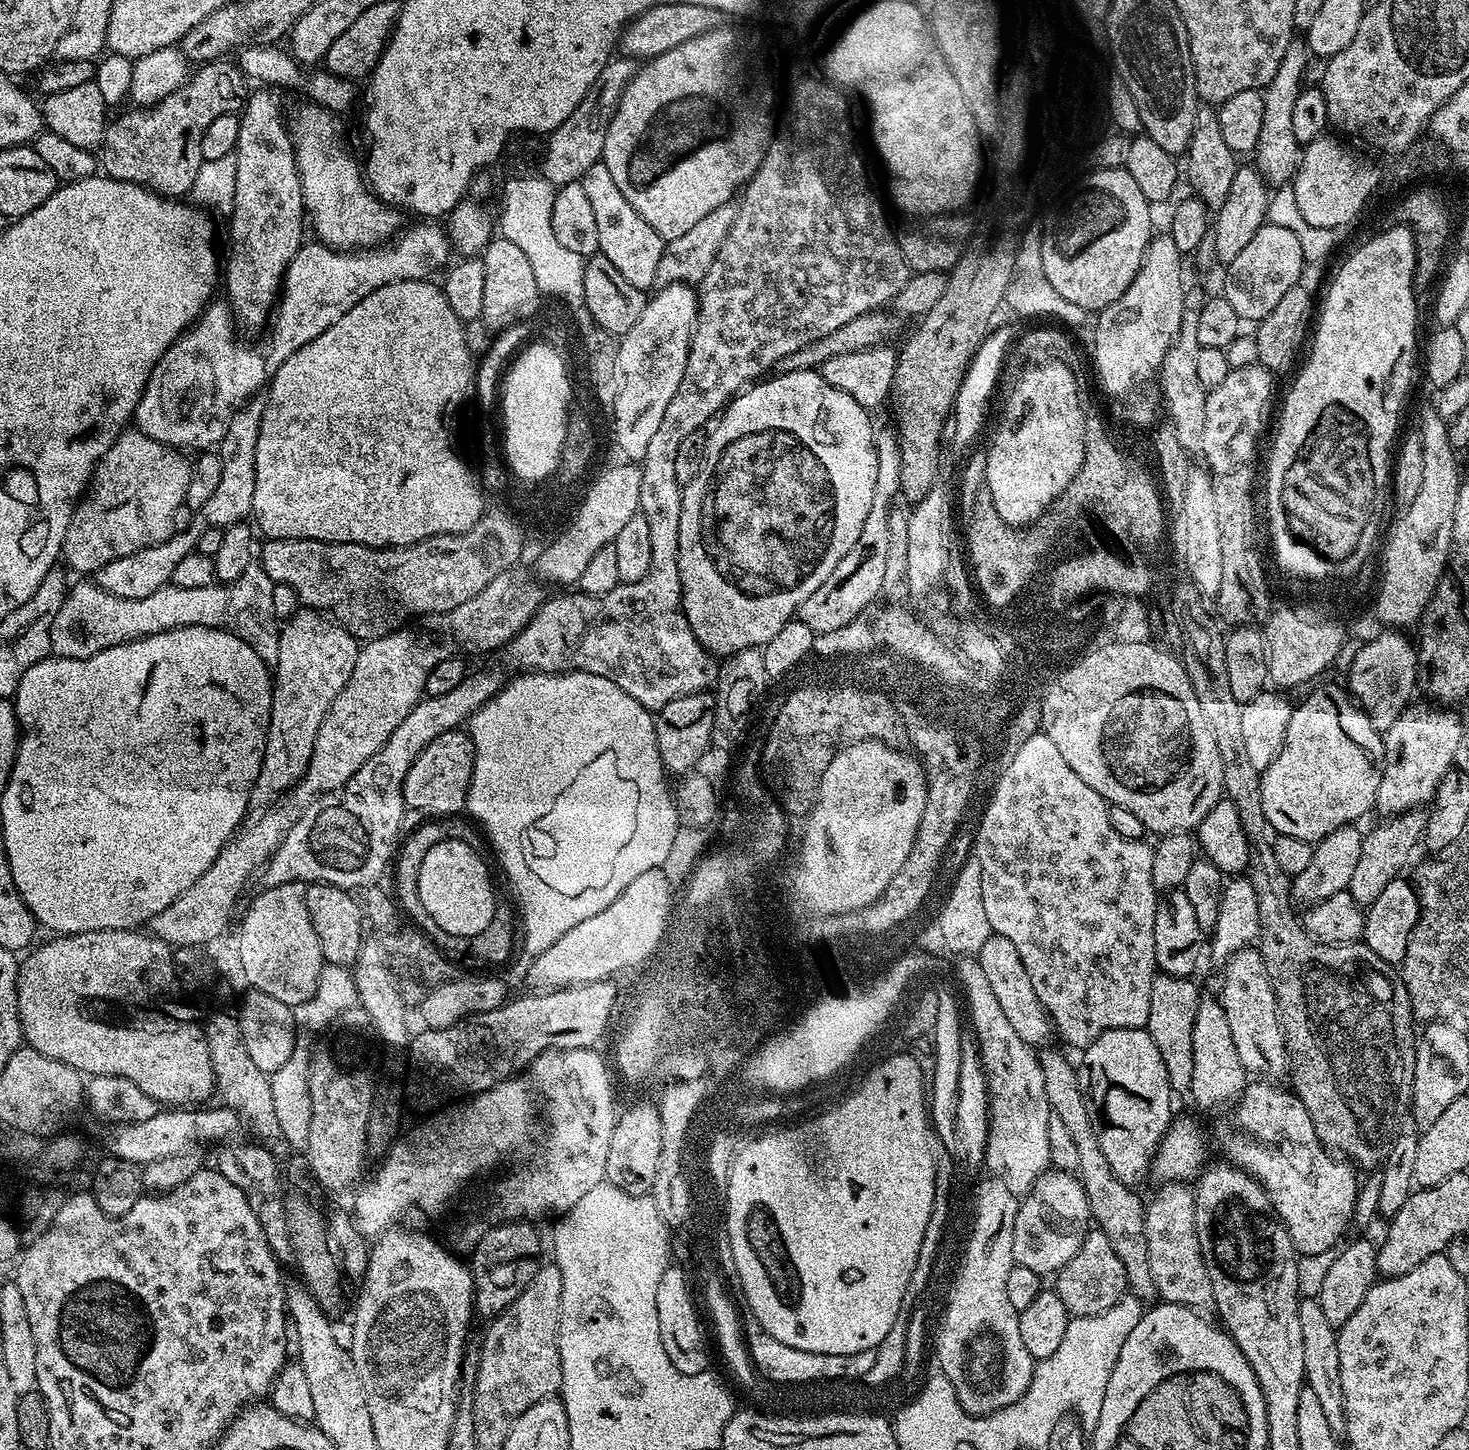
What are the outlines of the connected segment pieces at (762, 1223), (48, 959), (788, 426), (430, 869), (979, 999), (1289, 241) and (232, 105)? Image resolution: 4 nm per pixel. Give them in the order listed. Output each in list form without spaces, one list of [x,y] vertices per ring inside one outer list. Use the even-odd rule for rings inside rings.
[[[896,1054],[884,1060],[864,1080],[864,1085],[853,1096],[848,1096],[837,1108],[808,1120],[805,1124],[796,1124],[793,1128],[777,1127],[765,1131],[758,1137],[757,1143],[748,1146],[744,1162],[748,1170],[742,1172],[740,1182],[740,1200],[734,1200],[732,1206],[732,1233],[730,1251],[741,1279],[746,1302],[749,1303],[751,1316],[758,1318],[760,1331],[794,1346],[794,1350],[810,1350],[814,1354],[858,1354],[870,1352],[890,1334],[894,1318],[902,1306],[902,1298],[908,1292],[910,1278],[916,1269],[918,1254],[922,1250],[922,1238],[926,1226],[932,1217],[935,1206],[935,1176],[938,1171],[936,1160],[932,1157],[933,1137],[930,1135],[930,1108],[926,1103],[926,1072],[921,1061]]]
[[[131,928],[74,932],[48,939],[52,940],[46,941],[45,944],[38,945],[39,943],[37,943],[27,953],[29,956],[25,958],[24,965],[18,968],[16,977],[16,1005],[20,1011],[22,1040],[27,1047],[38,1050],[38,1054],[46,1054],[46,1058],[66,1062],[66,1066],[78,1070],[88,1078],[94,1076],[126,1078],[130,1082],[134,1082],[138,1086],[138,1090],[142,1090],[142,1094],[146,1094],[160,1106],[200,1106],[211,1101],[208,1099],[216,1092],[216,1079],[214,1078],[214,1070],[210,1066],[210,1052],[206,1046],[204,1025],[199,1019],[196,1021],[195,1010],[180,997],[182,980],[178,975],[174,949],[169,944],[162,942],[147,930],[133,930]]]
[[[809,370],[807,372],[787,372],[781,373],[778,378],[765,382],[755,383],[747,390],[741,391],[725,407],[722,415],[715,421],[716,429],[712,432],[712,437],[707,437],[704,446],[704,461],[698,470],[698,474],[688,484],[683,485],[680,497],[682,498],[682,514],[678,518],[678,570],[680,571],[680,595],[682,597],[682,607],[686,618],[690,622],[690,630],[694,630],[694,634],[706,651],[711,652],[717,658],[725,658],[732,656],[738,651],[744,651],[747,648],[757,648],[768,644],[770,638],[774,638],[774,634],[778,634],[778,630],[782,630],[782,626],[786,626],[788,621],[797,615],[799,608],[806,598],[834,574],[834,566],[838,566],[838,562],[842,562],[842,558],[846,558],[846,550],[850,550],[850,546],[854,546],[854,542],[858,542],[858,534],[862,534],[862,522],[866,522],[866,514],[870,514],[870,502],[874,502],[874,478],[878,478],[878,454],[874,446],[874,423],[870,417],[869,409],[858,406],[858,402],[854,402],[854,398],[850,394],[846,394],[842,390],[834,390],[834,386],[830,386],[823,378],[819,371]]]
[[[447,840],[438,842],[426,850],[426,858],[422,858],[422,866],[414,881],[416,897],[426,906],[426,914],[433,925],[437,924],[448,936],[467,938],[474,934],[482,934],[486,926],[490,926],[490,918],[494,918],[498,907],[496,888],[492,885],[492,876],[488,873],[488,864],[479,856],[477,849],[466,842]]]
[[[980,961],[962,964],[960,973],[971,996],[973,1019],[984,1049],[980,1056],[988,1083],[988,1145],[984,1164],[995,1179],[1006,1182],[1006,1190],[1020,1198],[1031,1191],[1036,1179],[1052,1163],[1050,1118],[1053,1115],[1046,1098],[1044,1068],[1033,1045],[1022,1042],[1007,1020]]]
[[[1265,222],[1243,248],[1242,254],[1227,265],[1228,277],[1224,280],[1222,295],[1228,299],[1230,306],[1234,306],[1234,310],[1238,310],[1241,321],[1259,322],[1274,310],[1291,287],[1301,283],[1300,275],[1304,268],[1306,261],[1298,234],[1286,226]]]
[[[221,58],[201,64],[195,69],[196,73],[193,71],[180,88],[157,104],[132,110],[136,112],[124,112],[117,120],[109,119],[98,149],[98,164],[103,175],[137,184],[165,198],[187,197],[194,186],[198,168],[204,161],[202,134],[206,134],[206,126],[210,126],[214,118],[222,118],[222,114],[239,113],[250,95],[249,81],[235,63],[227,64],[228,62],[227,59]]]

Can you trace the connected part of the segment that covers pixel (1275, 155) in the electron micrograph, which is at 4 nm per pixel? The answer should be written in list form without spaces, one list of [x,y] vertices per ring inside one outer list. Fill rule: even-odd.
[[[1293,42],[1283,56],[1278,74],[1274,76],[1265,91],[1266,111],[1262,131],[1259,134],[1259,146],[1254,153],[1254,159],[1256,159],[1254,162],[1266,182],[1276,188],[1287,185],[1295,177],[1300,166],[1302,145],[1297,142],[1297,135],[1294,134],[1293,112],[1294,104],[1304,86],[1302,78],[1308,60],[1310,61],[1310,54],[1307,47],[1303,43]]]

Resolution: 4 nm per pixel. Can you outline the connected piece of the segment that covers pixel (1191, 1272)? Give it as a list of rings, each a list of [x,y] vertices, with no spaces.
[[[1185,1183],[1161,1185],[1145,1209],[1147,1246],[1150,1253],[1150,1272],[1157,1297],[1168,1304],[1208,1310],[1214,1306],[1213,1286],[1201,1256],[1196,1228],[1195,1193]]]

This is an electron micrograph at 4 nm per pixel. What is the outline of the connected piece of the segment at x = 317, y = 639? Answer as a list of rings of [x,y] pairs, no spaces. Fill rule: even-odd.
[[[301,607],[281,627],[278,662],[274,666],[272,705],[266,734],[266,750],[258,778],[248,799],[249,809],[259,814],[268,811],[282,794],[291,792],[310,766],[318,726],[330,710],[342,686],[350,682],[361,645],[342,625],[312,608]]]

